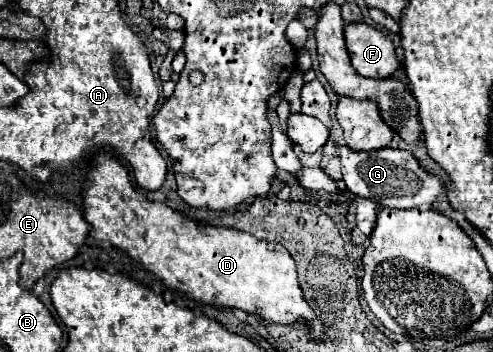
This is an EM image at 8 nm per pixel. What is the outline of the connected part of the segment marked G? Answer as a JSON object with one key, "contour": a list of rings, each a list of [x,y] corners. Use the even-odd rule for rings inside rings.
{"contour":[[[340,148],[342,180],[346,188],[360,198],[374,200],[386,208],[430,208],[430,204],[444,190],[442,180],[424,172],[418,160],[406,150],[382,148],[380,152],[352,152],[350,148]]]}

